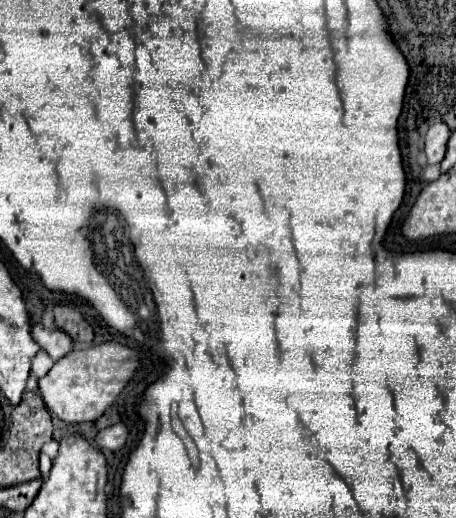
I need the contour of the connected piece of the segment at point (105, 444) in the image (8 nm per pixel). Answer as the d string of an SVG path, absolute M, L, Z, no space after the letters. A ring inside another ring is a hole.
M114 424L110 428L104 428L96 434L96 446L100 450L120 450L126 442L126 436L128 436L128 430L124 424Z

